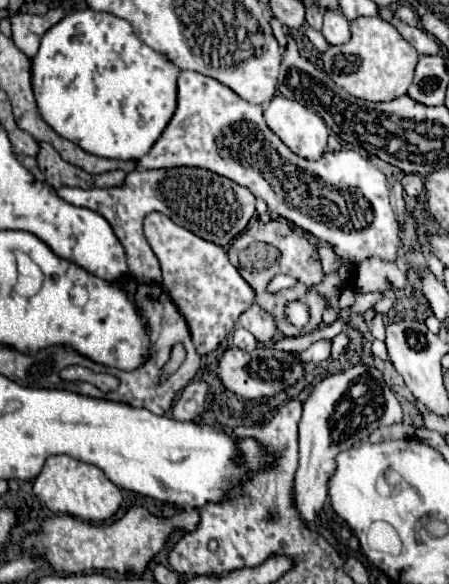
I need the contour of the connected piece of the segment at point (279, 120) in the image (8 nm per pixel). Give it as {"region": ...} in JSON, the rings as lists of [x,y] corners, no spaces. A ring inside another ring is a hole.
{"region":[[[277,95],[271,99],[271,103],[267,105],[265,109],[265,121],[269,125],[269,129],[281,137],[281,141],[299,157],[305,157],[305,159],[321,159],[325,149],[327,149],[327,137],[329,137],[329,131],[325,127],[325,121],[315,113],[311,111],[309,107],[293,101],[293,99],[287,99],[283,95]]]}

